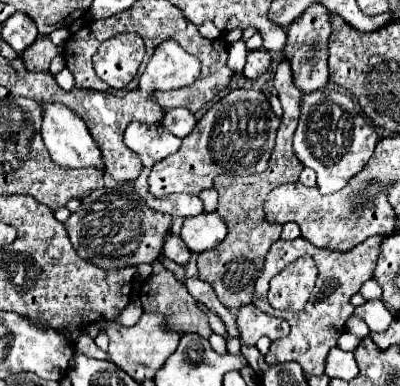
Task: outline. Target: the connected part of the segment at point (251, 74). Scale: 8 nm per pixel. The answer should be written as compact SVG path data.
M256 50L256 52L248 52L246 58L246 66L244 66L244 76L248 80L256 80L258 76L262 76L270 66L270 54L264 50Z

